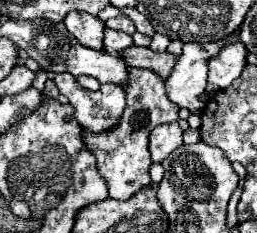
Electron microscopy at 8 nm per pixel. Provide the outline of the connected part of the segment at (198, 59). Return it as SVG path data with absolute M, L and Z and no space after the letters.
M198 43L184 45L176 67L172 67L172 73L166 79L166 95L172 103L178 103L180 109L188 109L190 113L202 113L206 107L206 103L200 101L200 95L206 89L206 59L224 45L228 43L208 43L206 47L198 47Z

